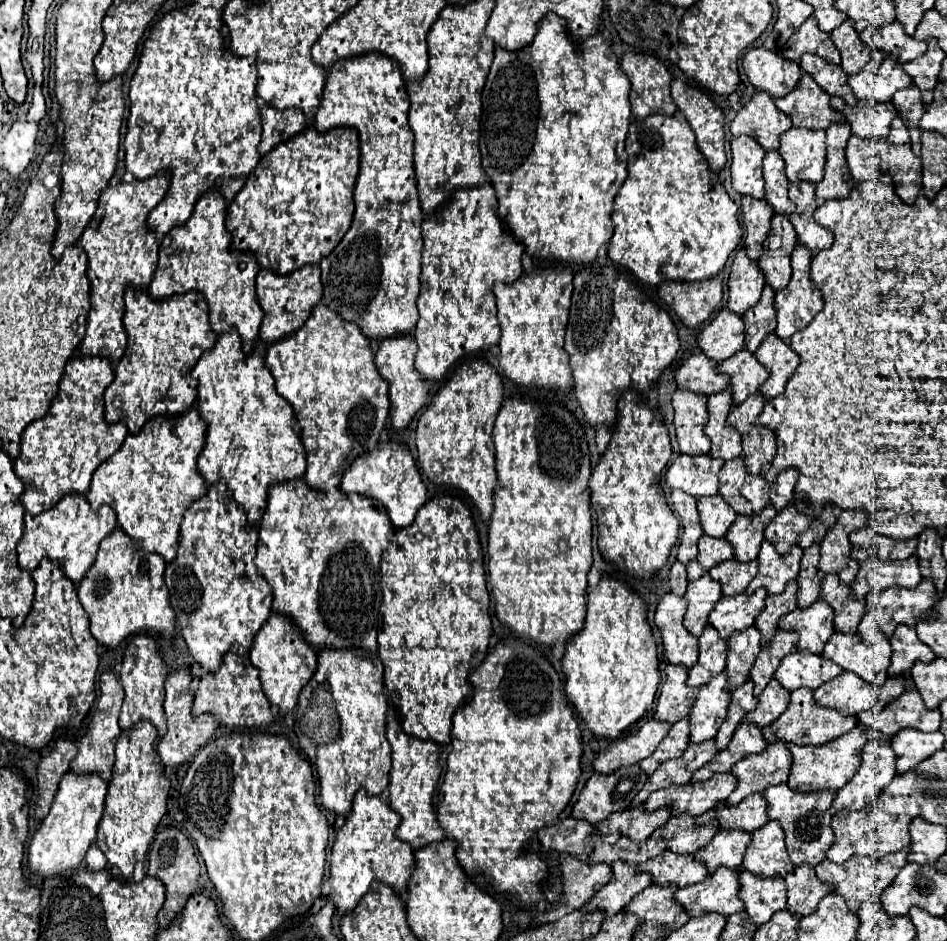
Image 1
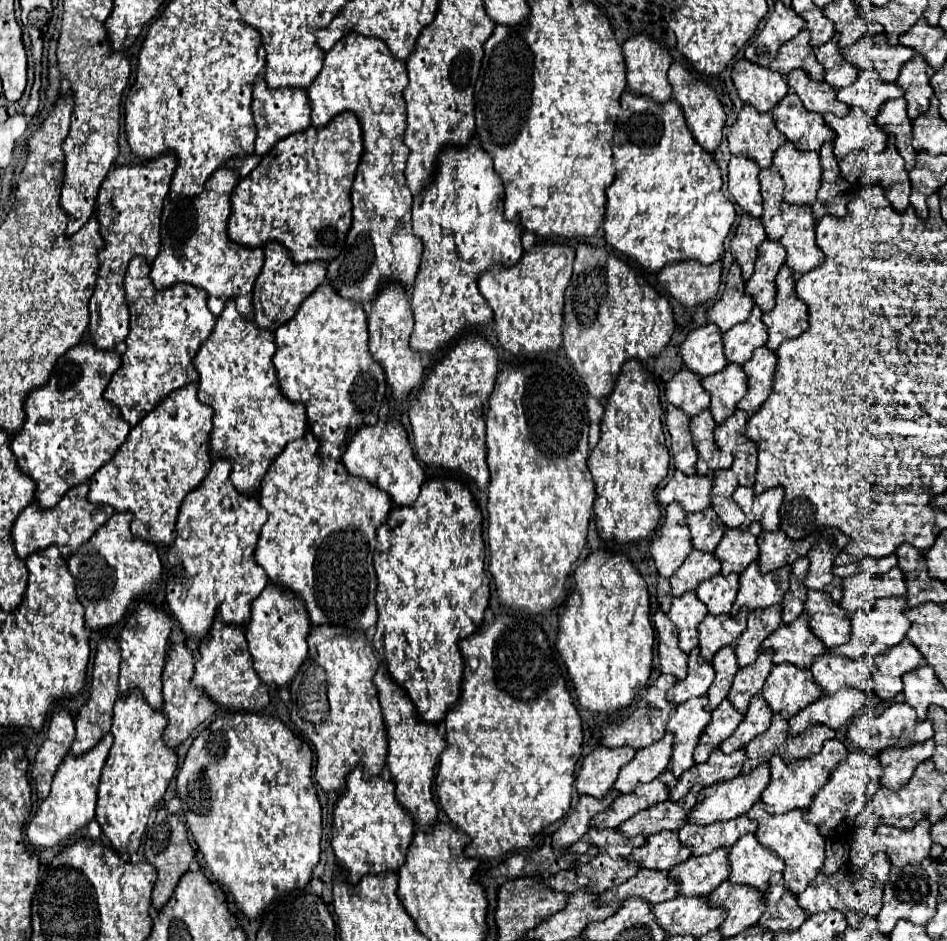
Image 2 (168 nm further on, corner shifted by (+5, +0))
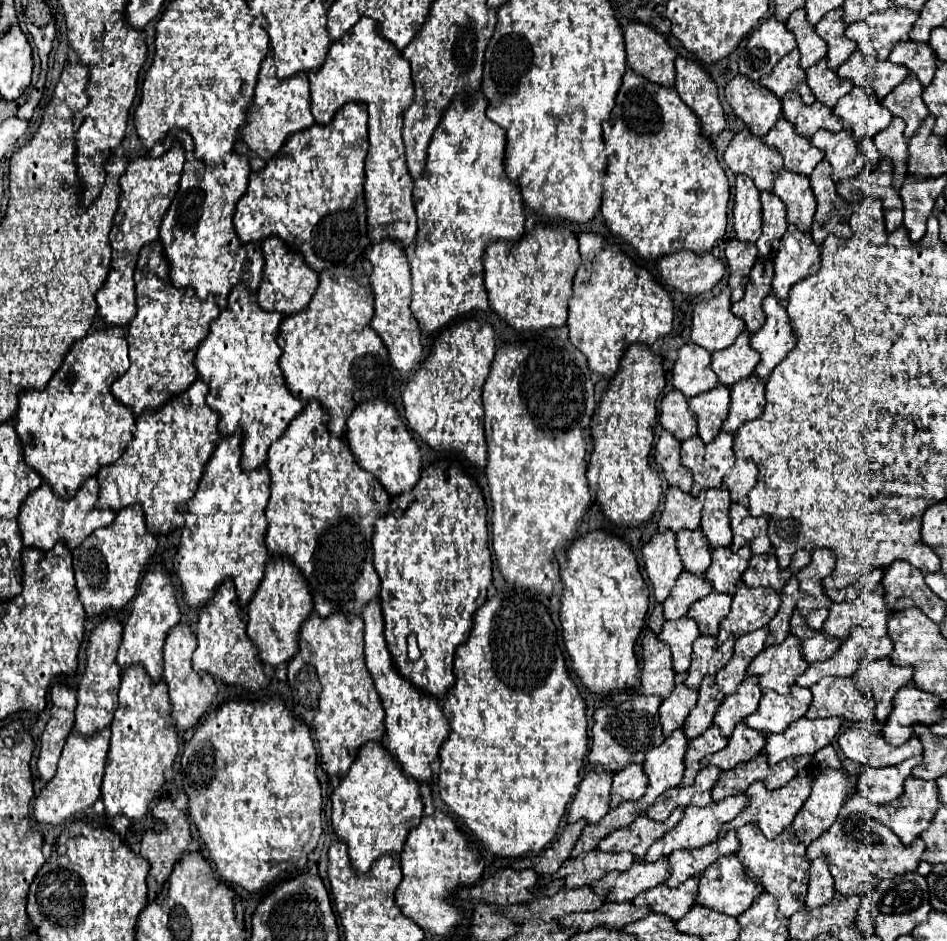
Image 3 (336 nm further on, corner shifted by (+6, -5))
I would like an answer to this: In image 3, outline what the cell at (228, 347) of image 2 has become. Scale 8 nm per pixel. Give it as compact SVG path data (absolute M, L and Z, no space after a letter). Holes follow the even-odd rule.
M240 283L232 289L228 297L228 307L210 323L208 337L200 343L198 355L194 359L198 375L204 383L208 383L208 407L220 415L218 431L220 435L232 435L236 429L242 429L242 469L254 471L266 463L270 443L276 441L288 427L288 423L304 409L304 403L290 395L284 375L278 367L278 359L282 349L276 345L276 335L280 327L282 315L278 311L264 311L258 307L256 297Z

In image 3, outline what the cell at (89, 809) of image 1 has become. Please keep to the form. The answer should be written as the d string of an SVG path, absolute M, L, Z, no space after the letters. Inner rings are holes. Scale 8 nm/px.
M110 729L100 731L102 735L82 737L76 735L76 731L70 733L62 757L58 761L58 771L52 777L52 781L42 789L42 793L34 801L34 817L40 825L52 825L62 827L74 821L76 815L84 813L90 805L94 805L100 797L100 783L104 775L104 763L108 755L108 743L110 743Z

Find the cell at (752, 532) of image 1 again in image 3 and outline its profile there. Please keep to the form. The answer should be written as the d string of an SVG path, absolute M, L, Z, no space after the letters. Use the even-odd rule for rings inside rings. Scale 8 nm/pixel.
M720 547L712 551L712 563L706 569L704 577L712 583L716 591L734 595L736 585L742 579L742 573L748 569L748 561L750 561L748 547L742 547L738 553L734 553L730 547Z

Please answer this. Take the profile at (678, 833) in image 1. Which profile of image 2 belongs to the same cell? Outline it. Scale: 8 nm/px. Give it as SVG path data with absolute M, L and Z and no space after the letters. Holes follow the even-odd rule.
M665 832L665 834L655 834L653 838L647 840L645 846L635 848L631 858L641 866L649 870L659 870L667 872L675 864L681 864L689 858L689 850L677 842L675 832Z

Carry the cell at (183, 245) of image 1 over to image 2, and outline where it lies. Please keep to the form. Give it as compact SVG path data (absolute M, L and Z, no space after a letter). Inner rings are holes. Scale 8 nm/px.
M219 168L201 194L181 200L167 200L161 216L161 250L151 266L151 280L161 290L175 282L189 282L207 290L209 310L219 316L227 300L235 300L245 320L253 320L253 284L265 262L263 248L233 244L227 236L231 194L239 182L239 172Z

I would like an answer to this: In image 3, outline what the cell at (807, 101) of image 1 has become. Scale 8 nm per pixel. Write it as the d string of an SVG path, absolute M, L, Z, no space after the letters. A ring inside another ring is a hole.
M780 117L772 131L768 131L764 143L768 147L778 149L784 155L786 169L802 175L810 175L814 167L824 159L824 153L812 147L810 139L804 139L804 135L796 135L792 123L788 123L784 117Z

